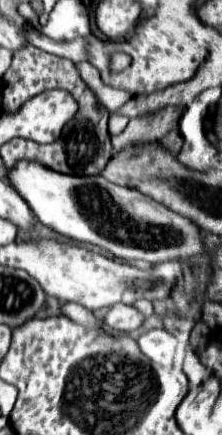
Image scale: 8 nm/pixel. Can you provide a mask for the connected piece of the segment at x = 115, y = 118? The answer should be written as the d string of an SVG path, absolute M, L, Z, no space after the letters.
M113 114L109 118L109 134L121 134L128 124L128 119L119 114Z

